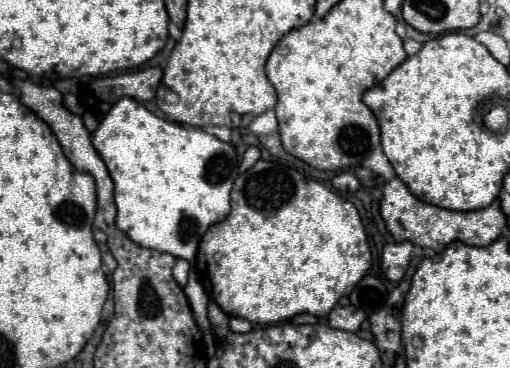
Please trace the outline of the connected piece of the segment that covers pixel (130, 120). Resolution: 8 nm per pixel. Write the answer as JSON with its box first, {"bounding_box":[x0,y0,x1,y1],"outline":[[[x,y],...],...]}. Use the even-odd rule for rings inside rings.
{"bounding_box":[93,98,237,336],"outline":[[[121,98],[109,114],[101,120],[99,128],[93,132],[93,146],[107,164],[107,170],[115,184],[115,204],[117,204],[117,228],[125,232],[141,248],[153,248],[159,252],[173,254],[191,264],[187,286],[183,288],[193,316],[205,336],[211,336],[207,320],[209,298],[197,280],[194,270],[195,257],[201,236],[211,224],[219,224],[229,214],[229,194],[233,188],[233,178],[237,178],[237,154],[235,148],[219,138],[203,132],[201,128],[184,127],[178,123],[157,118],[155,114],[137,100]]]}

